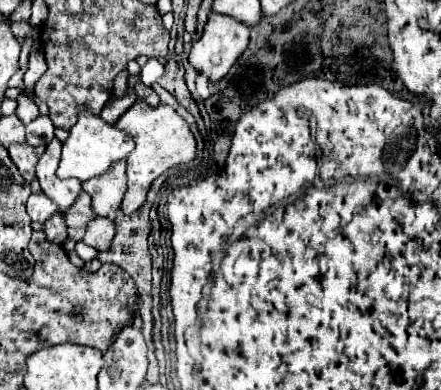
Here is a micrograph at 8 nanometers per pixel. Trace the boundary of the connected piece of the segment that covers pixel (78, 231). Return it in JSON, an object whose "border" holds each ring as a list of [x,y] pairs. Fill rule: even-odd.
{"border":[[[80,192],[80,196],[76,198],[76,204],[64,214],[64,220],[68,224],[68,236],[74,242],[80,242],[86,234],[86,226],[90,220],[94,220],[96,214],[92,210],[90,204],[90,196],[86,192]]]}

